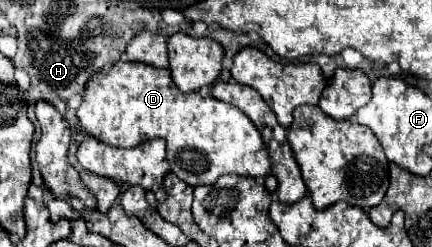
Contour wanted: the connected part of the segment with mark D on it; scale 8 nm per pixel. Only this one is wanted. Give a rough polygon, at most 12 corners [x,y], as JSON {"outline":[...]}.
{"outline":[[117,62],[77,118],[117,148],[163,138],[189,186],[265,178],[251,120],[167,68]]}

